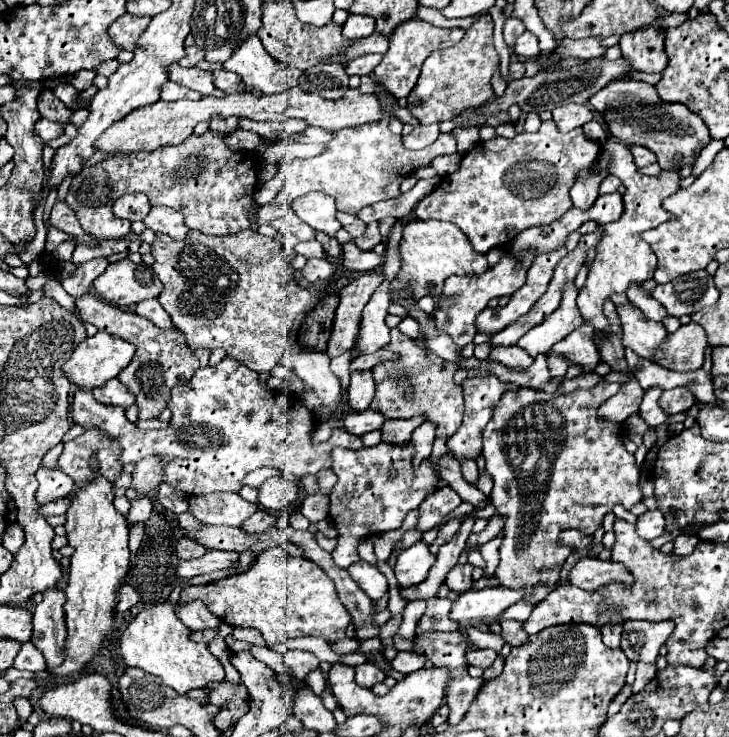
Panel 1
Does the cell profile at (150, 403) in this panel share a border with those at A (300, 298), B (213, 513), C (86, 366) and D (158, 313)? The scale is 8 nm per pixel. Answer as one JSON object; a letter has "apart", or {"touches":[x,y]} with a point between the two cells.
{"A":{"touches":[187,344]},"B":"apart","C":{"touches":[125,340]},"D":{"touches":[150,320]}}

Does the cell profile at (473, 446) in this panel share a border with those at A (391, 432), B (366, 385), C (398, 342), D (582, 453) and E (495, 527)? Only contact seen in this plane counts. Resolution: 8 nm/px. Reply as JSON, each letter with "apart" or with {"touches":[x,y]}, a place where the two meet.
{"A":"apart","B":"apart","C":{"touches":[458,428]},"D":{"touches":[491,416]},"E":"apart"}

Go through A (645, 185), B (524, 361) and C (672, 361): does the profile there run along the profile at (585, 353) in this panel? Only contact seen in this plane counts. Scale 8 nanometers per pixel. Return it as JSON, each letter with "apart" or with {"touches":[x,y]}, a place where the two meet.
{"A":{"touches":[591,326]},"B":"apart","C":"apart"}

